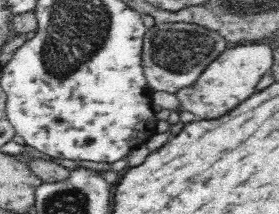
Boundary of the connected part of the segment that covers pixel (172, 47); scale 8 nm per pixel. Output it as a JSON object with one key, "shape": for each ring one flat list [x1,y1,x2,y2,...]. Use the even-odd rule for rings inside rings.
{"shape":[[155,22,143,39,143,71,149,88,175,95,191,88,205,68,229,47,228,40,217,30,189,22]]}

